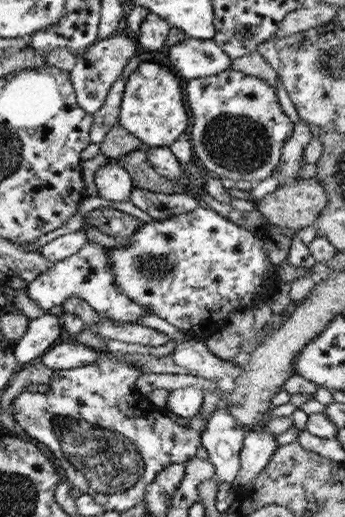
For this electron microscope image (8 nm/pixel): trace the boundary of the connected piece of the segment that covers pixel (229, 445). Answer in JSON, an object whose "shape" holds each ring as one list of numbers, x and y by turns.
{"shape":[[220,405,202,433,202,443,208,459,214,465,214,481,232,483,240,471,240,452,246,431,238,426,236,417,226,406]]}

